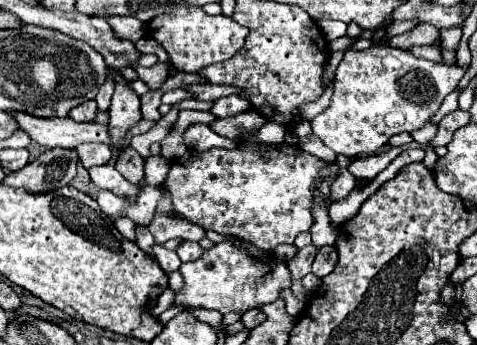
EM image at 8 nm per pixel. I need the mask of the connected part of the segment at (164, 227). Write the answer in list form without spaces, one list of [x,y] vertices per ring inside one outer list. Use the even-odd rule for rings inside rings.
[[[164,184],[160,186],[160,190],[162,190],[162,198],[156,206],[156,214],[152,222],[148,224],[148,230],[152,232],[154,240],[162,244],[170,238],[182,238],[182,240],[192,240],[192,242],[198,242],[200,238],[204,238],[204,230],[200,226],[194,226],[186,218],[174,216],[174,204],[172,204],[170,190]]]

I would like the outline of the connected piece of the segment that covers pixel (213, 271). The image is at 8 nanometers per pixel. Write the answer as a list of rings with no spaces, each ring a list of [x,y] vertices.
[[[228,236],[228,240],[214,244],[198,260],[184,262],[180,272],[184,276],[184,288],[176,294],[176,304],[184,304],[186,308],[204,306],[208,310],[218,310],[220,314],[244,314],[252,308],[262,308],[264,304],[278,300],[284,288],[292,286],[292,274],[286,262],[278,260],[274,252],[260,250],[236,236]]]

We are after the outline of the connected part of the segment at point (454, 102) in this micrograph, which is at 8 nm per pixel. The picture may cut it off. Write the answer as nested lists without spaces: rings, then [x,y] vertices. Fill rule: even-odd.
[[[457,87],[448,98],[446,98],[446,102],[440,106],[440,110],[438,110],[438,114],[434,114],[434,118],[432,118],[432,122],[438,122],[442,116],[446,116],[446,114],[450,114],[450,112],[454,112],[456,108],[458,108],[458,96],[460,96],[460,89]]]

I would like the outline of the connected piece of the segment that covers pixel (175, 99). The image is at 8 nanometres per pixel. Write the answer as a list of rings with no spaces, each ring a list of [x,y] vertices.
[[[178,88],[178,90],[170,90],[170,92],[166,92],[164,96],[162,96],[162,102],[164,104],[178,104],[180,100],[184,100],[184,98],[192,98],[186,90],[182,90],[182,88]]]

